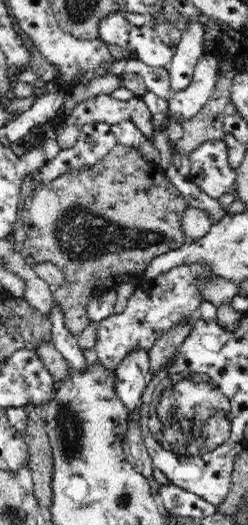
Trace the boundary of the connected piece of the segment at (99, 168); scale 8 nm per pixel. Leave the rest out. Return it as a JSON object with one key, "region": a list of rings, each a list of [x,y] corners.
{"region":[[[117,144],[111,147],[98,162],[94,162],[87,168],[72,169],[70,173],[65,173],[51,182],[38,185],[32,190],[32,195],[24,201],[22,207],[22,223],[26,232],[26,240],[20,246],[20,249],[30,259],[40,263],[40,261],[49,261],[57,265],[62,270],[62,275],[66,278],[66,283],[62,287],[53,287],[53,296],[56,303],[60,304],[60,310],[64,314],[64,324],[75,336],[79,336],[81,331],[92,321],[87,316],[87,305],[92,297],[97,294],[104,293],[117,289],[119,285],[126,282],[132,282],[138,275],[144,273],[149,267],[150,262],[163,253],[168,253],[176,249],[180,249],[184,244],[188,243],[184,232],[182,232],[182,217],[186,212],[189,204],[184,200],[184,197],[179,193],[178,189],[170,182],[169,177],[164,174],[164,170],[154,162],[144,159],[142,154],[135,147],[128,147]]]}

